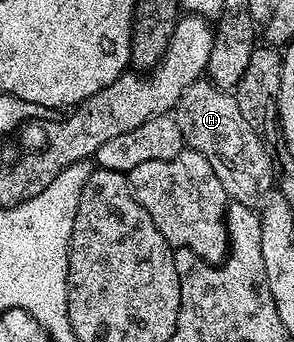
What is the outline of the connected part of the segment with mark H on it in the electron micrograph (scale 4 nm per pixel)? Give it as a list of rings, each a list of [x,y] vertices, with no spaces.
[[[206,77],[199,79],[181,93],[173,116],[180,126],[184,144],[208,159],[234,202],[255,207],[272,194],[273,168],[267,146],[260,141],[258,133],[248,125],[245,117],[241,117],[241,105],[237,105],[230,90],[214,87]]]

